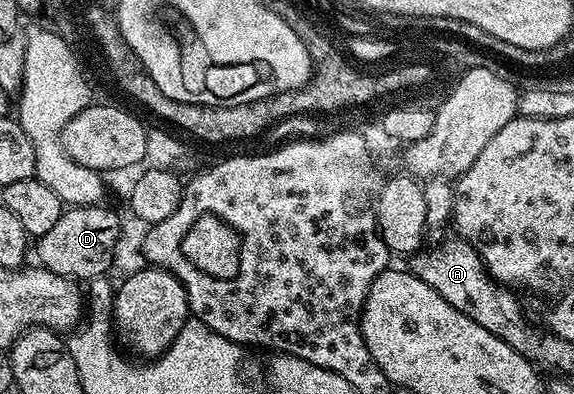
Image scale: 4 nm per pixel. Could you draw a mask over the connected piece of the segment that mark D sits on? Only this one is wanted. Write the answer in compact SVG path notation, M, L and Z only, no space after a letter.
M106 204L96 206L71 206L63 209L60 220L49 232L37 239L37 261L46 269L75 280L93 280L103 277L114 262L114 249L118 246L118 214Z

